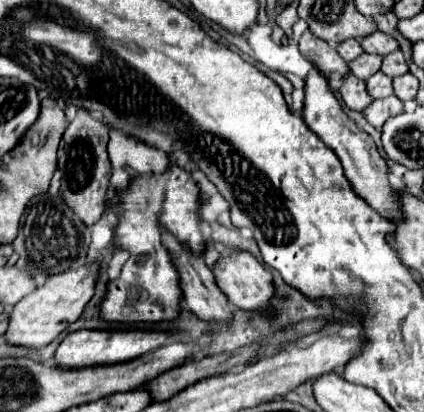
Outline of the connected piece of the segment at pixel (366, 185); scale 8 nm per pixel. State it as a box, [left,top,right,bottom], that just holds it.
[302,67,400,223]

